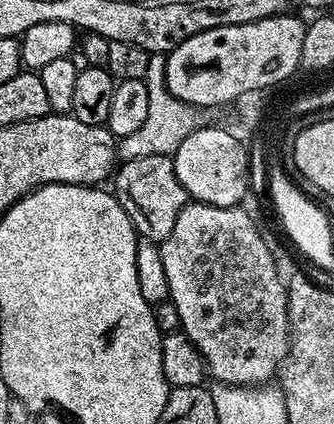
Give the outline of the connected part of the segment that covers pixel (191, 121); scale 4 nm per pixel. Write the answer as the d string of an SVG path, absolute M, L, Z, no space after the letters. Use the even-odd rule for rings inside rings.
M149 54L148 63L146 64L146 76L143 78L146 88L150 92L150 108L146 112L146 124L142 124L142 128L138 128L138 132L133 132L130 136L119 139L118 142L118 158L120 162L129 162L130 160L139 160L142 156L154 156L155 154L173 155L178 148L178 144L182 144L182 140L186 140L186 136L190 136L190 132L198 132L202 128L213 125L213 111L203 106L191 106L182 100L178 100L166 88L166 60L167 54Z

